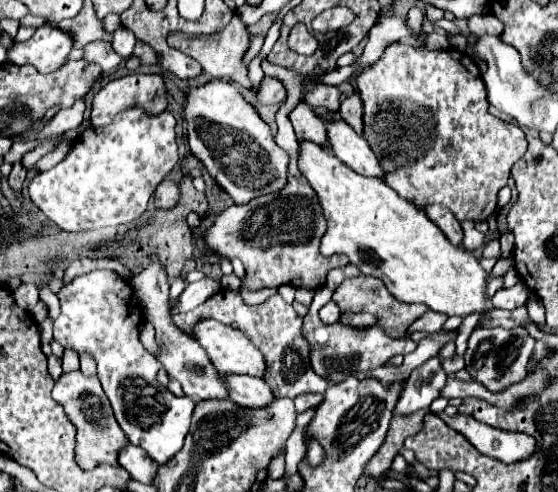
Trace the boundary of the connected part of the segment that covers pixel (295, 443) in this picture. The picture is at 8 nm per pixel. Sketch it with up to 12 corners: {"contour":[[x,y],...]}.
{"contour":[[315,410],[297,414],[287,438],[285,474],[295,474],[305,456],[305,426]]}

